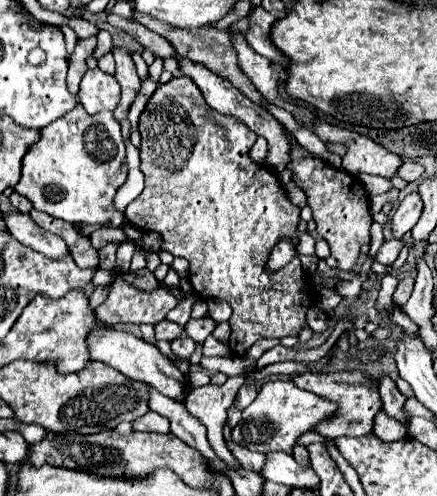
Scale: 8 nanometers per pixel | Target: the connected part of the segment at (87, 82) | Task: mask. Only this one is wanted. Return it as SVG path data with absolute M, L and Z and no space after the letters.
M94 68L88 70L80 82L78 102L84 106L88 114L96 114L102 110L116 110L120 102L120 84L114 76Z

